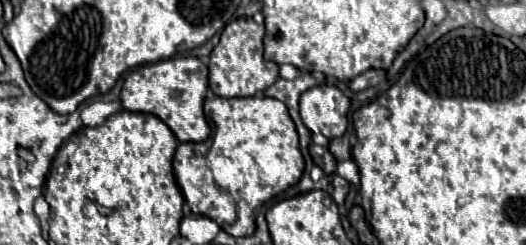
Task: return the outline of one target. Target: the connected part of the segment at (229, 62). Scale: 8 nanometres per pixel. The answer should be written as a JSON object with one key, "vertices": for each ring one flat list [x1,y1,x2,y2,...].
{"vertices":[[238,18,226,24,218,46,212,50,210,54,210,90,216,96,224,96,224,98,236,98,236,96,254,96,256,92,264,92,268,86,272,86,278,78,278,64,264,60,264,46,262,46,262,38,264,38,264,26,256,24,252,18]]}

